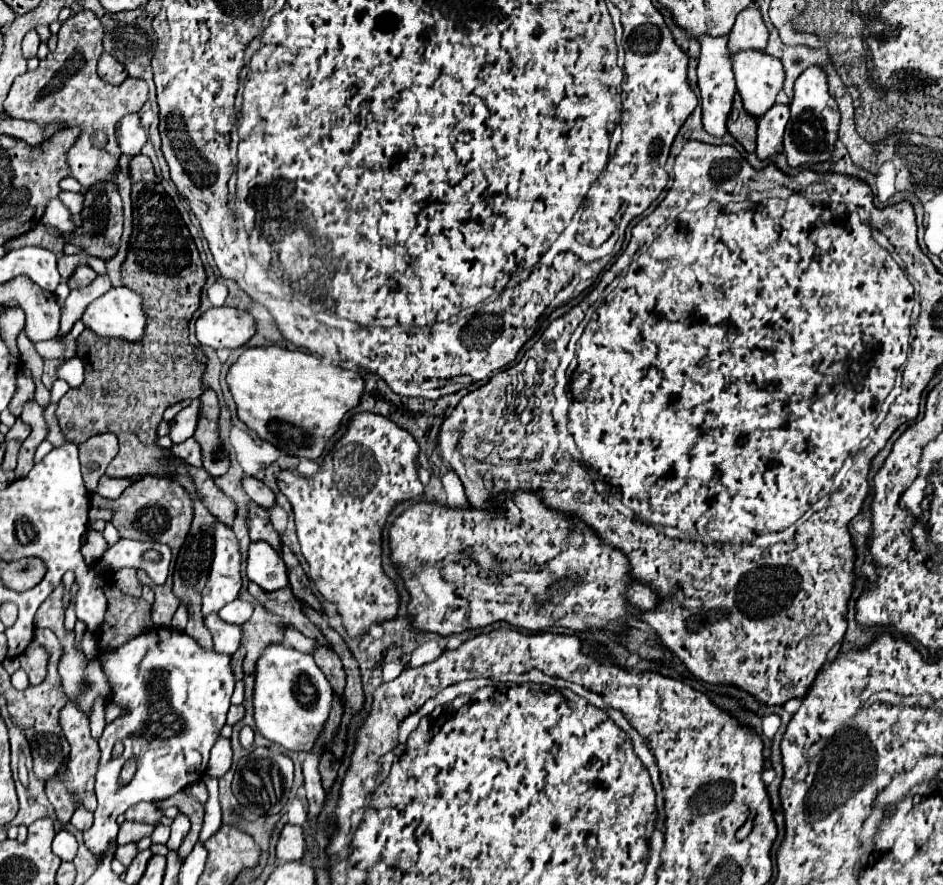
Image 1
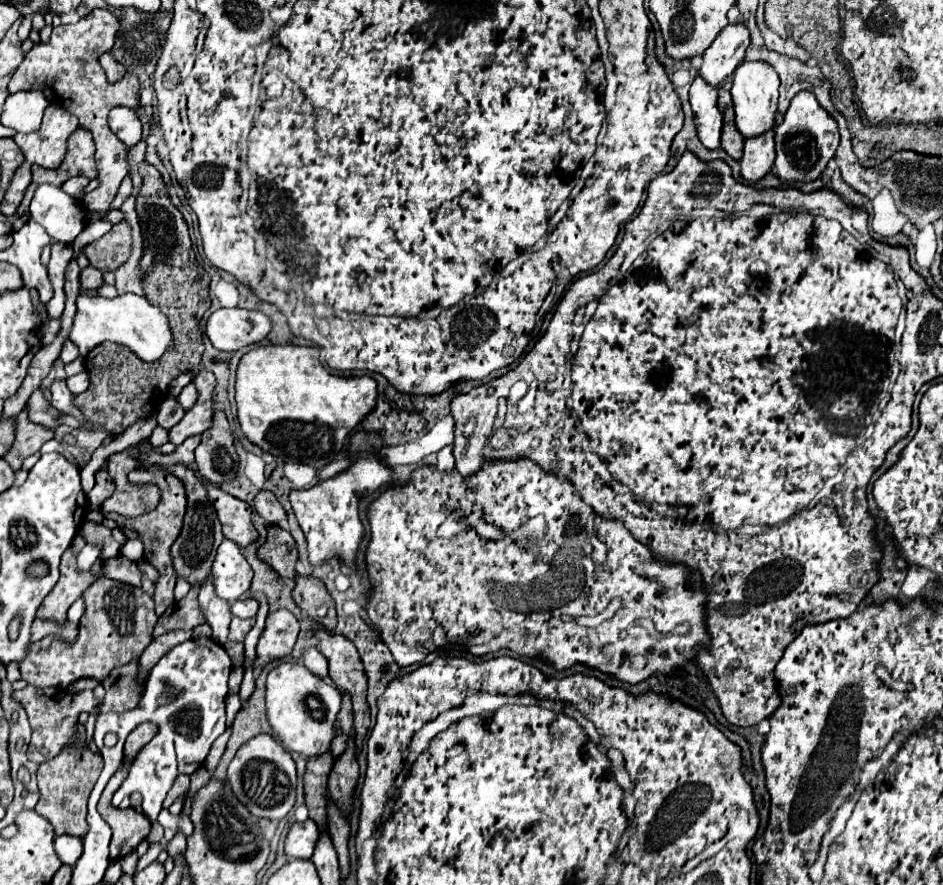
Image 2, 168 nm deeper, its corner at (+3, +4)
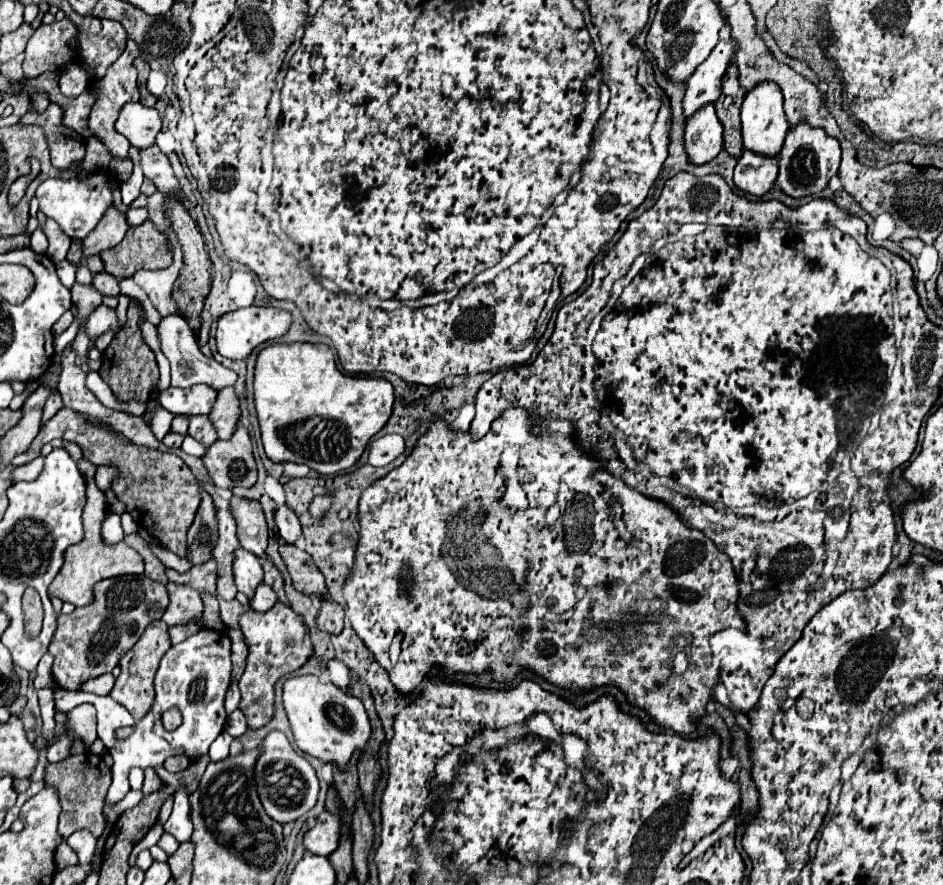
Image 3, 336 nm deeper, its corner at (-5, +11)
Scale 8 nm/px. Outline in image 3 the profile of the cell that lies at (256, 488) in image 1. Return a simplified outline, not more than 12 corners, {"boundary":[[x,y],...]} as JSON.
{"boundary":[[278,506],[274,522],[280,536],[294,544],[300,522],[292,508]]}

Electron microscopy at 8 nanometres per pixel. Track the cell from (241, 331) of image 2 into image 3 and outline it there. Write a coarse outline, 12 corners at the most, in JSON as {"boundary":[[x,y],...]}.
{"boundary":[[262,306],[220,316],[218,352],[244,360],[284,336],[290,312]]}

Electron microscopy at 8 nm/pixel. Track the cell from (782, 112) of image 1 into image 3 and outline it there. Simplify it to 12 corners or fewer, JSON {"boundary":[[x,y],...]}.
{"boundary":[[744,150],[734,184],[762,196],[778,176],[778,158]]}

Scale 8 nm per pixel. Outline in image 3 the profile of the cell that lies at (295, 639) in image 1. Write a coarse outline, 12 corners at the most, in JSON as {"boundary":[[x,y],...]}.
{"boundary":[[338,658],[328,662],[330,680],[338,688],[350,682],[350,668]]}

